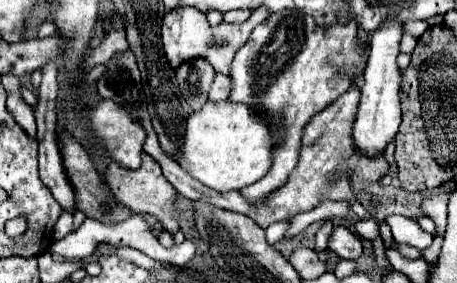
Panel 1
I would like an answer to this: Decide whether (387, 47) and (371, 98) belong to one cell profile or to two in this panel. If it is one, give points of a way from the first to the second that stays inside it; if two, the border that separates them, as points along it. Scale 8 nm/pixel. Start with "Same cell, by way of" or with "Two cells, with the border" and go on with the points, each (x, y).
Same cell, by way of (379, 73)

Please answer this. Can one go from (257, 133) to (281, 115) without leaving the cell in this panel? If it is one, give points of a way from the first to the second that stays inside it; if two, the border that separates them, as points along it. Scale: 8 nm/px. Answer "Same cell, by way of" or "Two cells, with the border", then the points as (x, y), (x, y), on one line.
Two cells, with the border (270, 125), (273, 132)

